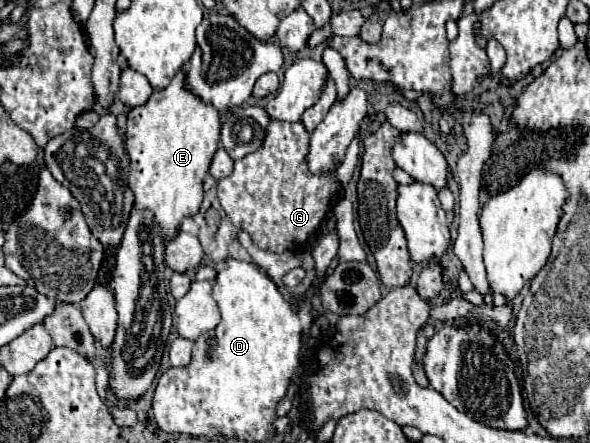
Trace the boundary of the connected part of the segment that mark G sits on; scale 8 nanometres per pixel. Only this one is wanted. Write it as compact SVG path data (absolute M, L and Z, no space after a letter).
M271 120L263 146L257 152L237 160L235 168L233 168L233 174L219 180L217 196L219 196L219 202L221 202L223 210L227 212L229 220L239 230L249 232L253 244L259 246L261 250L269 250L269 252L283 252L283 250L299 252L299 250L305 250L307 242L311 242L313 236L319 232L321 222L325 220L325 216L329 212L333 192L337 190L335 174L311 174L307 170L305 156L307 156L309 136L311 134L305 130L305 126L301 122L291 124L291 122Z

